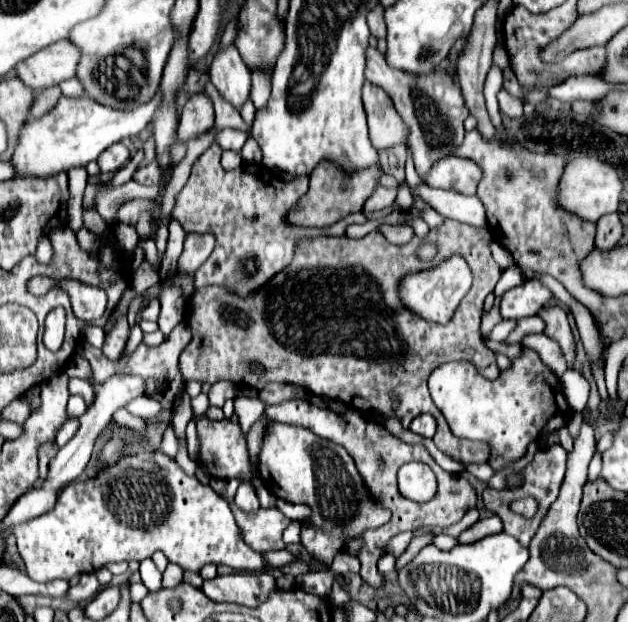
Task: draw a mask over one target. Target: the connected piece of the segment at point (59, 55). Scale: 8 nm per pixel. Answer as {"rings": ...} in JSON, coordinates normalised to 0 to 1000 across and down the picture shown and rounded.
{"rings":[[[92,64],[25,103],[25,122],[54,148],[121,122],[127,80],[111,64]]]}

